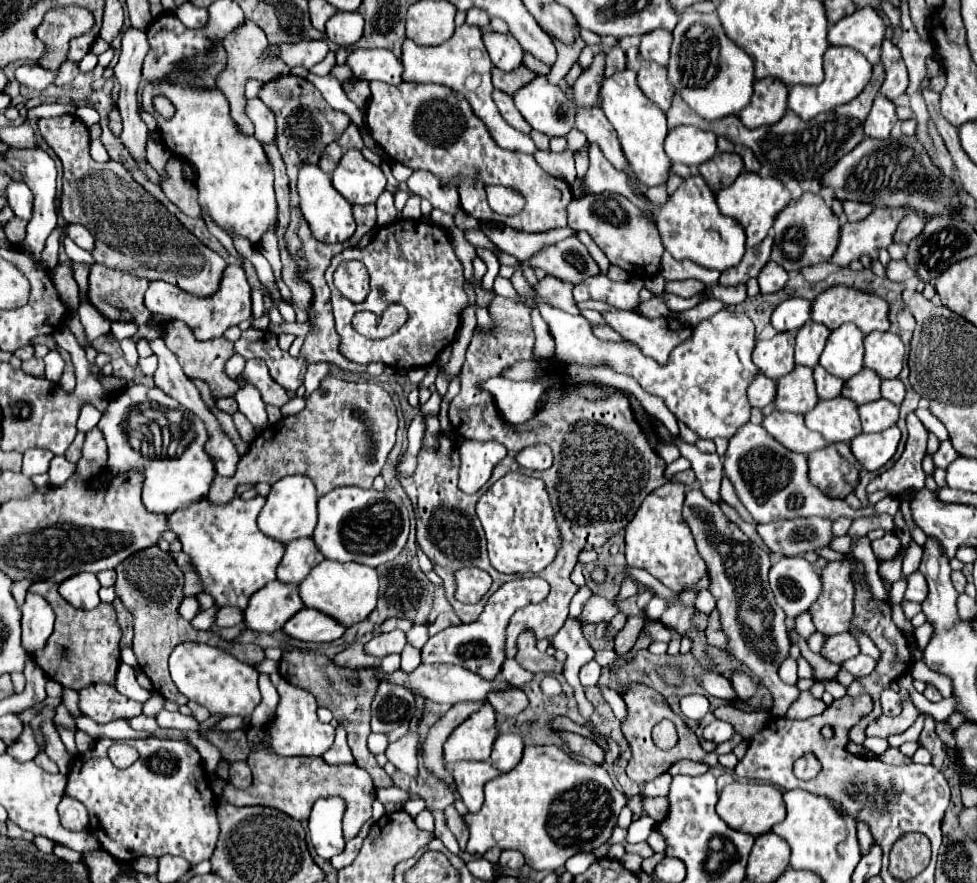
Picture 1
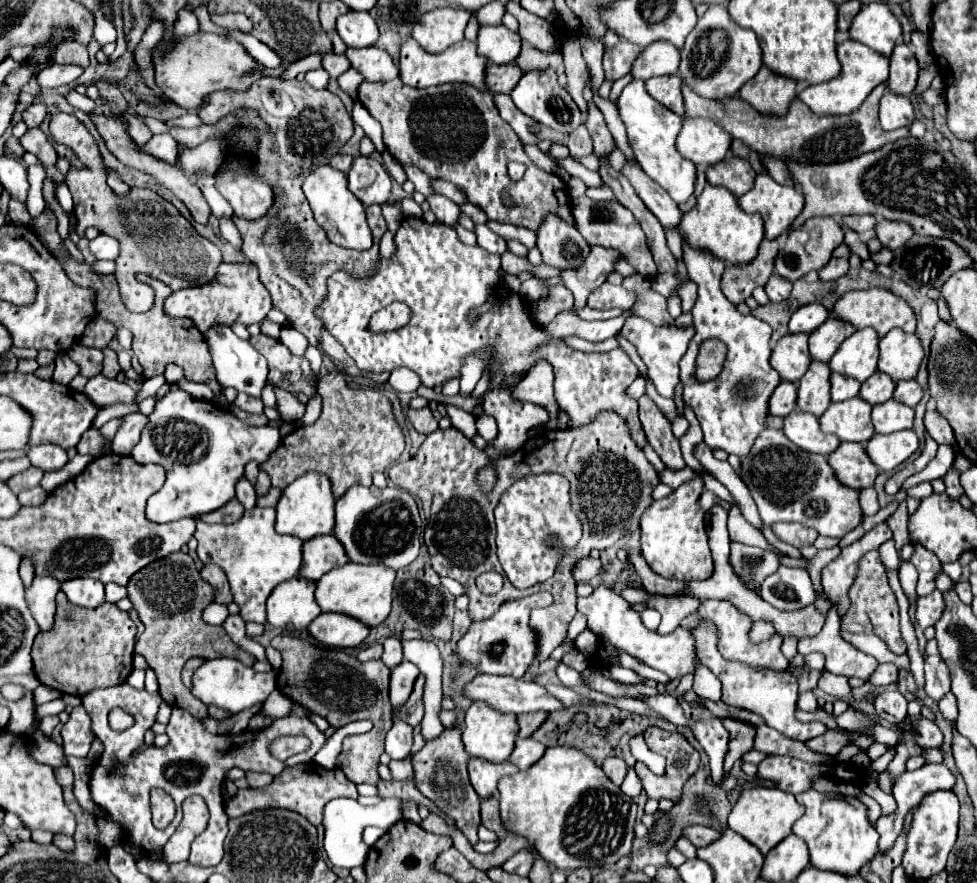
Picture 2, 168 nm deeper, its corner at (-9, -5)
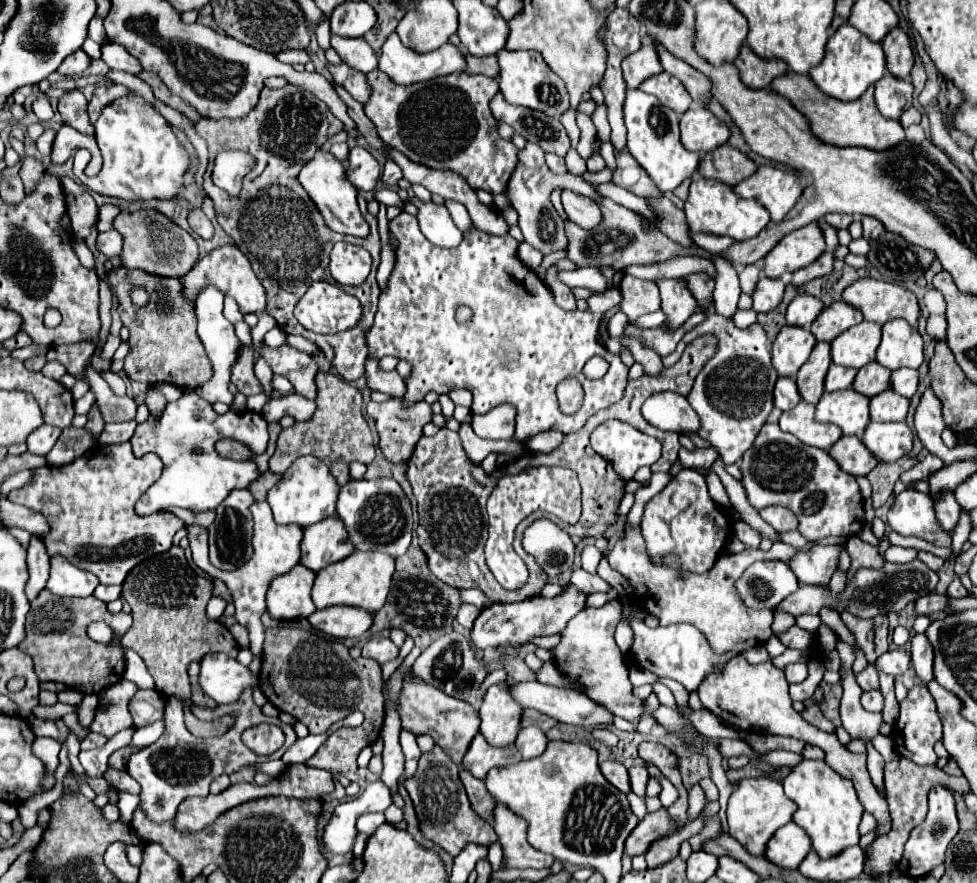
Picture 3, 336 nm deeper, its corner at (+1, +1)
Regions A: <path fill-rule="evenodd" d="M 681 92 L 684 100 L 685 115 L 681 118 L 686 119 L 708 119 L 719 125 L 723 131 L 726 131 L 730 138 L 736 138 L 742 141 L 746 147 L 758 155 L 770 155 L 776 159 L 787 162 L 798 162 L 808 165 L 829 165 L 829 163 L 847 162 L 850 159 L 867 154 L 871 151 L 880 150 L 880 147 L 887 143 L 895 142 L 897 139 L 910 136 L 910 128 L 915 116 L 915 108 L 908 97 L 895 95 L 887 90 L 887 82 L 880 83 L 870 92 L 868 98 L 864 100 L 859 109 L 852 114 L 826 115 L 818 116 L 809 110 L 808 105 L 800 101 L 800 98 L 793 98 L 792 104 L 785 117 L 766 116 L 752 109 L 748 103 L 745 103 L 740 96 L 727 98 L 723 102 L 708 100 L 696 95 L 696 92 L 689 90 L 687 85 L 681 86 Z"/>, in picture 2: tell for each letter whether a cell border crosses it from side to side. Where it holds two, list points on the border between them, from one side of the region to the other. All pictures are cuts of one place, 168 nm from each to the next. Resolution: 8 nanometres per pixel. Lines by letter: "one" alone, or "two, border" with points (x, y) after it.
A: two, border (886, 89), (878, 103), (879, 124), (888, 131), (906, 124), (908, 126)

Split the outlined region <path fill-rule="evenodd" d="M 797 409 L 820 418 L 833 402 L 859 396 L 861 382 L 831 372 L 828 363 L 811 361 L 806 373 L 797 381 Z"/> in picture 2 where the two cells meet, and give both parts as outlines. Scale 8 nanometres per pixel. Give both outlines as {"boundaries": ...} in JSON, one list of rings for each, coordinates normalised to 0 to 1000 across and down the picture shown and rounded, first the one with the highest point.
{"boundaries":[[[[830,409],[825,422],[816,431],[816,463],[839,473],[852,458],[851,419],[847,411]]],[[[851,421],[850,434],[852,455],[866,454],[867,452],[872,452],[872,450],[879,448],[881,433],[872,429],[872,427]]]]}

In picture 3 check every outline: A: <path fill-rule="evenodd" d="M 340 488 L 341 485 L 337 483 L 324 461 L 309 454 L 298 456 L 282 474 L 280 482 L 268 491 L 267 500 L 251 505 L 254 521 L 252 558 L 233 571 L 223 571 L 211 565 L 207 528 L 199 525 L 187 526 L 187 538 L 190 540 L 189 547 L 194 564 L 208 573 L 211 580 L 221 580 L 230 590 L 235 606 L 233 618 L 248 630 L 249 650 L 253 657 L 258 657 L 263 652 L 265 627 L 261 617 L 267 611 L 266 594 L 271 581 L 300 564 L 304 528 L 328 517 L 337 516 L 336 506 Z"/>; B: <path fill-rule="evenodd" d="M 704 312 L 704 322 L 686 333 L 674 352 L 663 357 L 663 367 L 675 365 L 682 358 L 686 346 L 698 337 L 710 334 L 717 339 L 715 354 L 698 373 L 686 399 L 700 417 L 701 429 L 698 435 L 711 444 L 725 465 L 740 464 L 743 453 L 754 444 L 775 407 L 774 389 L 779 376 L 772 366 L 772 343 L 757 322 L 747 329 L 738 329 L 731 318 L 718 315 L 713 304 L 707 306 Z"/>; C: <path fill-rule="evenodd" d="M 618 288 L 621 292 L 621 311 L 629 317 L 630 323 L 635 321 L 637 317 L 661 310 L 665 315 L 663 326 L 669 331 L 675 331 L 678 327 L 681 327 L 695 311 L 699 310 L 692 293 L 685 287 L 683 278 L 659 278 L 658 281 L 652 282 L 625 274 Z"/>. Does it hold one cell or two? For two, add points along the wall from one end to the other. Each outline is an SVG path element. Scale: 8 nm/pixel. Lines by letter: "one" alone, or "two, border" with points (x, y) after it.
A: two, border (267, 500), (277, 522), (294, 523), (303, 528)
B: one
C: two, border (655, 282), (658, 288), (661, 309)

